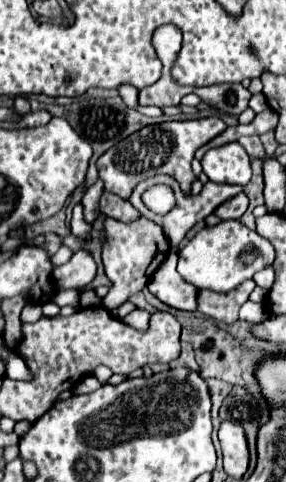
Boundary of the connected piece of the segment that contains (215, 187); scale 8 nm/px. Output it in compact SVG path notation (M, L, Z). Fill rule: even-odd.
M157 175L149 180L145 180L145 182L141 182L135 190L133 190L133 194L131 194L131 198L129 198L129 202L141 212L141 216L145 216L145 218L151 218L153 222L159 222L161 226L163 226L163 230L165 230L165 234L167 234L167 238L169 238L169 242L171 242L171 246L175 246L175 244L179 244L181 240L183 240L183 236L191 230L191 226L195 226L195 222L199 222L199 220L205 220L219 204L223 204L225 200L229 200L229 198L233 198L233 196L237 196L239 192L243 192L243 186L229 186L229 184L215 184L215 182L207 182L205 186L203 186L203 190L201 190L201 194L193 196L184 196L178 182L167 175ZM165 183L171 185L171 188L174 191L174 195L176 198L176 205L174 208L166 214L166 216L159 216L159 214L155 214L155 212L151 212L145 204L143 204L143 200L141 200L141 194L149 188L149 186L155 186L156 184Z

